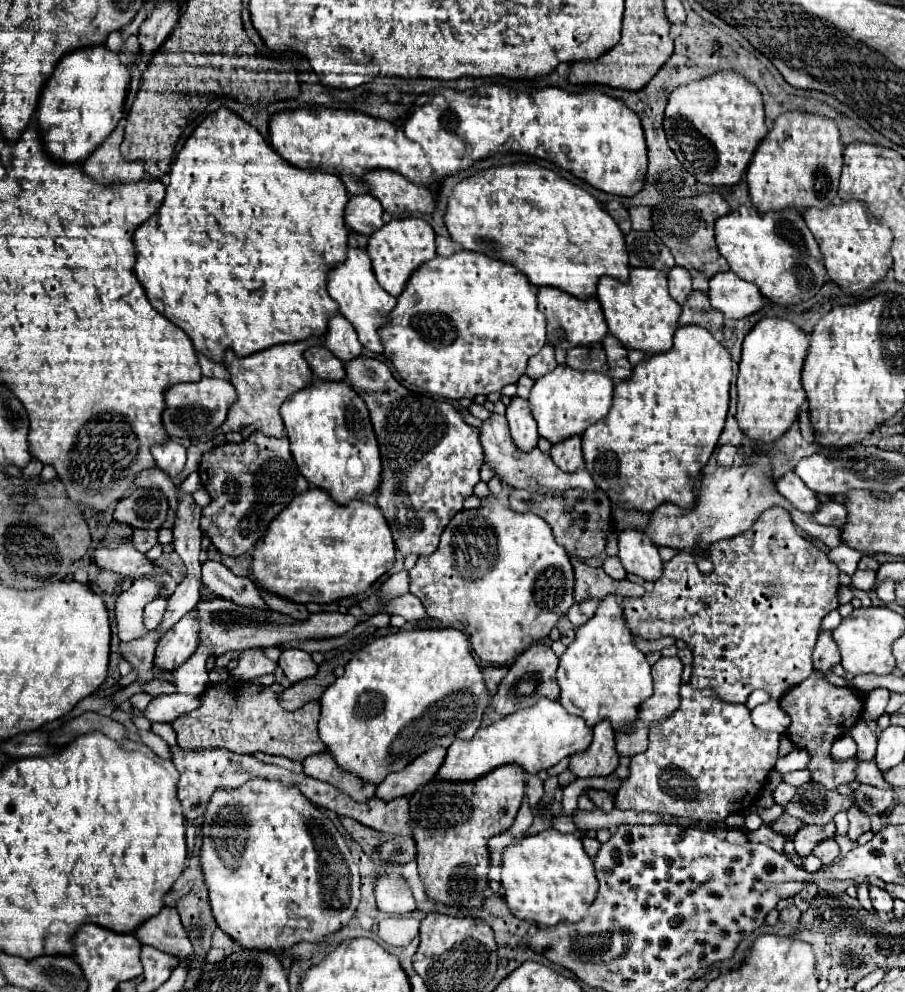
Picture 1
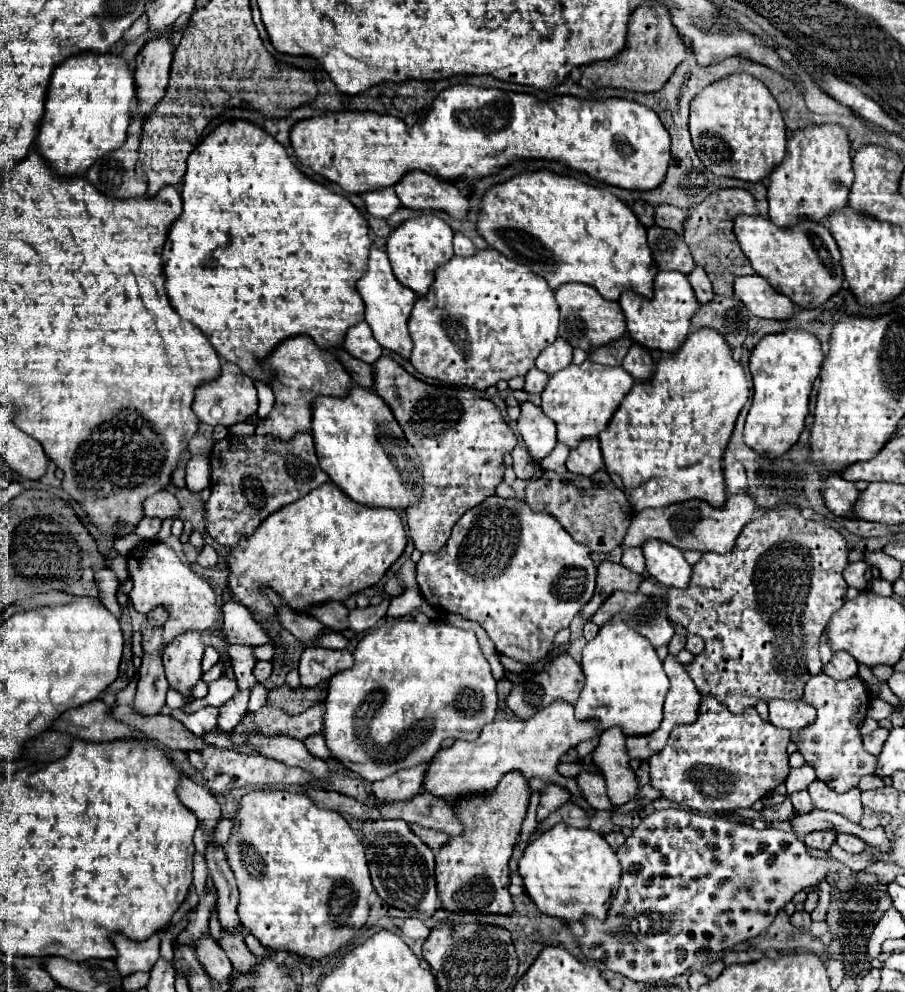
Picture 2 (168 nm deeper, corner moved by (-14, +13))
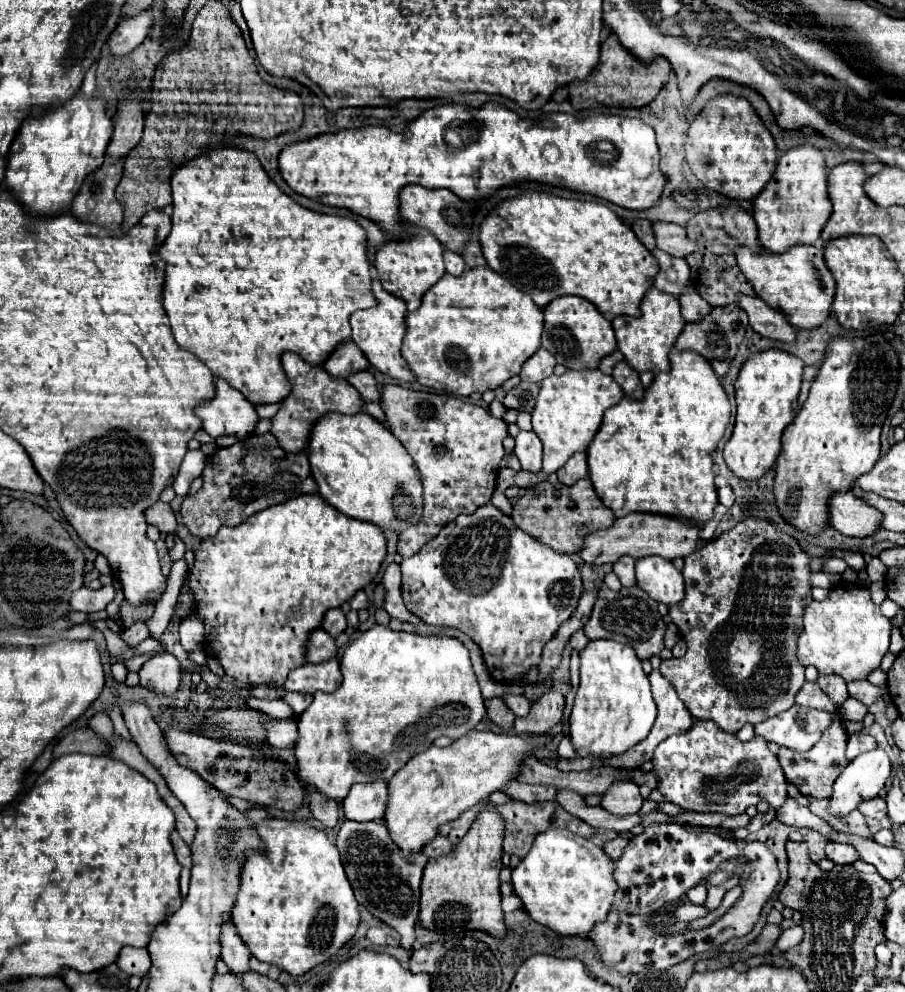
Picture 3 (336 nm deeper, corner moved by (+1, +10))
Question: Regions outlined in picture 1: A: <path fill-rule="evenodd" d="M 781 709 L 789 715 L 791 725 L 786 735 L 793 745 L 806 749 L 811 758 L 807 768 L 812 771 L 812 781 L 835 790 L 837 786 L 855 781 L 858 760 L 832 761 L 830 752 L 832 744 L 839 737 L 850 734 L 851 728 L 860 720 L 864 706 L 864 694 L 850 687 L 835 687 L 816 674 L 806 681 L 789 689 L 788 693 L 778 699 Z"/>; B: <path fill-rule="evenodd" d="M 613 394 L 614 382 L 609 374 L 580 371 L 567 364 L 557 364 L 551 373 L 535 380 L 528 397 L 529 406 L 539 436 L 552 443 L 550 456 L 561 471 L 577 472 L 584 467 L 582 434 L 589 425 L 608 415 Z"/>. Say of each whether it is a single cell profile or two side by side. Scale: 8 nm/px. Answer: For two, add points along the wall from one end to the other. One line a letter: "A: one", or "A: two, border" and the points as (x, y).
A: one
B: two, border (581, 436), (573, 434), (552, 444)

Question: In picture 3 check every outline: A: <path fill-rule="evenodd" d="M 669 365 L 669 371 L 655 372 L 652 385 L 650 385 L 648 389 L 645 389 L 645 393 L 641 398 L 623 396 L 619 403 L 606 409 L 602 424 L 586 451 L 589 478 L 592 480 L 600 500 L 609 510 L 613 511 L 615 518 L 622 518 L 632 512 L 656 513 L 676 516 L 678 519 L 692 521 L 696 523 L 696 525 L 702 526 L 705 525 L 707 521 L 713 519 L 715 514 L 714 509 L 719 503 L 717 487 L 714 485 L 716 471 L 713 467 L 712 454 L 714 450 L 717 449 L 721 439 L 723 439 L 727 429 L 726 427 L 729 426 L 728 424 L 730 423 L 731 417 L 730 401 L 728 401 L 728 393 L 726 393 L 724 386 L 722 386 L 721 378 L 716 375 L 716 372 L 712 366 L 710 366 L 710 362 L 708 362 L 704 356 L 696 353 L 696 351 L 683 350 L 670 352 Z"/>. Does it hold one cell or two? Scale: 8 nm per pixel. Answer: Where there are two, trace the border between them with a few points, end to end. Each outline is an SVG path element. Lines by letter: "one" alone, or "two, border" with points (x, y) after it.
A: one

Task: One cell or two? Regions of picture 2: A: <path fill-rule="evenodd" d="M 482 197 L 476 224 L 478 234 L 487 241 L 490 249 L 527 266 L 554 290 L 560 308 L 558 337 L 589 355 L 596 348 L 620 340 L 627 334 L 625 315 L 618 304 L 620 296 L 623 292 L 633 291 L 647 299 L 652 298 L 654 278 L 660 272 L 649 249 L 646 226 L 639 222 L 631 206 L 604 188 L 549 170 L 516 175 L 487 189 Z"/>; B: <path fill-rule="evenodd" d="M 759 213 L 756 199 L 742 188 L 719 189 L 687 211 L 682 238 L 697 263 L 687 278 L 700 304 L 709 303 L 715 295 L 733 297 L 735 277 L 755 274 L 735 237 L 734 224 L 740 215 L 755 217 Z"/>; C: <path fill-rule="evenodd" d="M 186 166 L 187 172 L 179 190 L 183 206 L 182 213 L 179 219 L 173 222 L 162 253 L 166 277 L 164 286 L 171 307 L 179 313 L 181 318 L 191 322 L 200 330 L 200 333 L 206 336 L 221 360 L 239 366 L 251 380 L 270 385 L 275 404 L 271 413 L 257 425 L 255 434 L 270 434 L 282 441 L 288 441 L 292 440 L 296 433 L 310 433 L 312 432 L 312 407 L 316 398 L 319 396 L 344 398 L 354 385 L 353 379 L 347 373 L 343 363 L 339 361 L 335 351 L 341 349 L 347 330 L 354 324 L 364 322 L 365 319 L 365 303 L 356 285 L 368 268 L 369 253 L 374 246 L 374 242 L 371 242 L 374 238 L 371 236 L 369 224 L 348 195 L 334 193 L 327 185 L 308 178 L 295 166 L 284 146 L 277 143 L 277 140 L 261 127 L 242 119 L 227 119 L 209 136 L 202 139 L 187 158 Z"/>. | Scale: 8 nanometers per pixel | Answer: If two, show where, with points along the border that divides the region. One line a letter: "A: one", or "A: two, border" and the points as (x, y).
A: two, border (554, 291), (563, 283), (586, 283), (603, 298), (617, 301)
B: two, border (697, 266), (706, 274), (715, 294)
C: two, border (335, 350), (317, 346), (305, 334), (284, 339), (261, 362), (275, 372), (270, 384)

